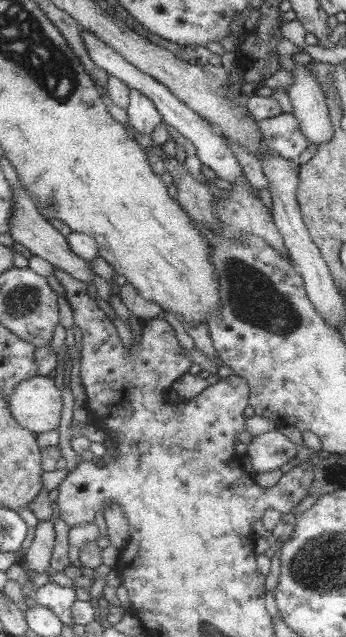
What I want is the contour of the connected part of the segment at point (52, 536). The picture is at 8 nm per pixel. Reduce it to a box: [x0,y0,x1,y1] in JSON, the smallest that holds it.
[21,521,56,574]

